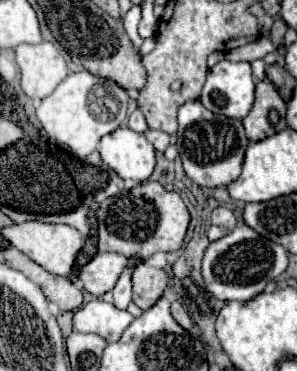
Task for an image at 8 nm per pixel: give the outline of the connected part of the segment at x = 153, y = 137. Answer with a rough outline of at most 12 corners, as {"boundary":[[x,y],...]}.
{"boundary":[[148,130],[146,138],[152,146],[164,152],[170,136],[160,130]]}

